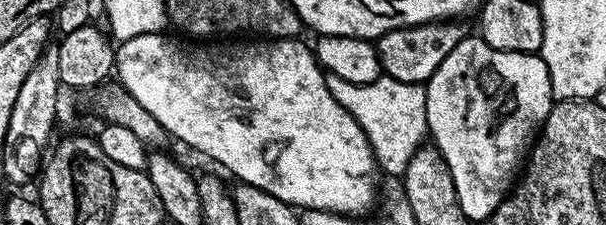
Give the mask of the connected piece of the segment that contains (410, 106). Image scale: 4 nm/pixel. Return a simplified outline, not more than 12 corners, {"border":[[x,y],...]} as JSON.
{"border":[[326,74],[386,176],[404,176],[429,130],[424,86]]}

